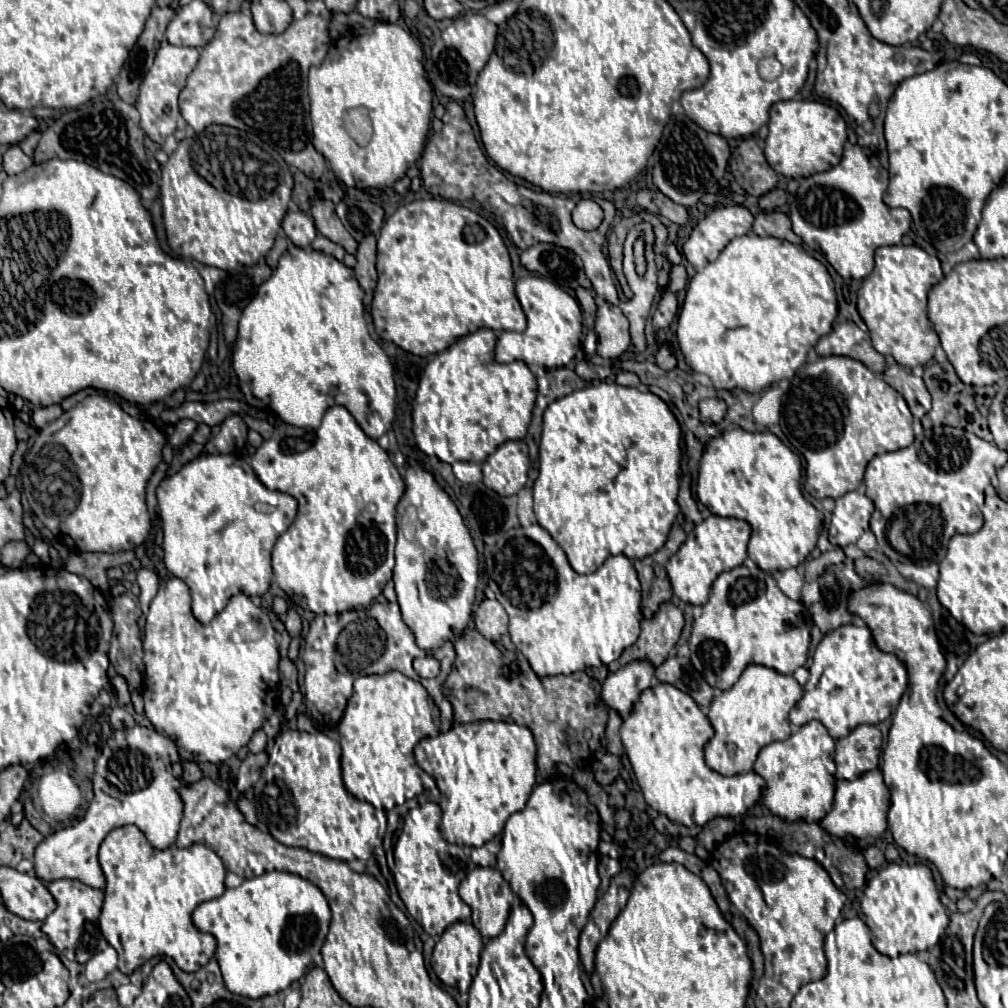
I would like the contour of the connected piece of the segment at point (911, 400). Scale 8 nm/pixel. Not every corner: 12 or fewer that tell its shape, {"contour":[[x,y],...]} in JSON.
{"contour":[[889,366],[883,380],[905,398],[915,418],[930,411],[923,379]]}

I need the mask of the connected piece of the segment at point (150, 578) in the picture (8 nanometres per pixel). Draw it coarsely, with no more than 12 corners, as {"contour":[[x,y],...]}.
{"contour":[[154,571],[136,572],[138,598],[143,612],[138,620],[142,638],[149,605],[157,594],[160,580]]}

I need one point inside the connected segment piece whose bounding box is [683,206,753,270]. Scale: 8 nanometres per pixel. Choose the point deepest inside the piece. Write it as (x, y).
(716, 230)

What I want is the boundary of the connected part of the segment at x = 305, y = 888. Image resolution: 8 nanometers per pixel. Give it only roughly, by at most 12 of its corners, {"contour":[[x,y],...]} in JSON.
{"contour":[[291,872],[201,902],[227,990],[277,994],[329,932],[321,890]]}

